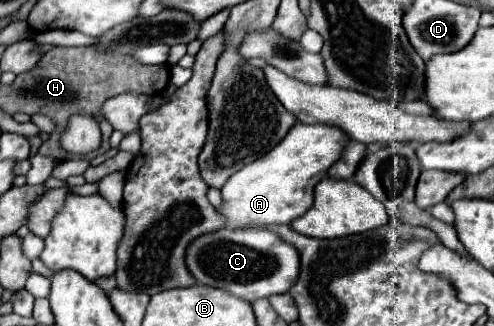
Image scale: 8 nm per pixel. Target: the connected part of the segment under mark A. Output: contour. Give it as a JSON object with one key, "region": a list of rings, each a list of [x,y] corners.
{"region":[[[296,123],[276,149],[270,149],[264,157],[244,165],[222,187],[224,205],[220,213],[228,219],[228,227],[288,225],[292,219],[302,217],[312,207],[316,183],[326,177],[328,169],[336,163],[336,157],[340,157],[344,141],[350,139],[344,137],[340,129],[332,129],[332,125]]]}

